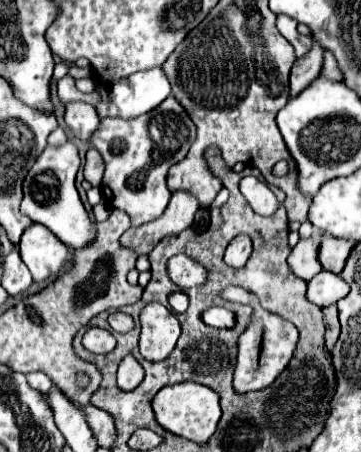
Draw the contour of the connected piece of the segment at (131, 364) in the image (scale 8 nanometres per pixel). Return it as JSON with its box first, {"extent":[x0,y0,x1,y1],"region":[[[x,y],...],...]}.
{"extent":[117,354,144,391],"region":[[[129,354],[129,360],[126,360],[124,368],[117,370],[117,385],[124,391],[133,390],[144,378],[144,369],[141,364]]]}

